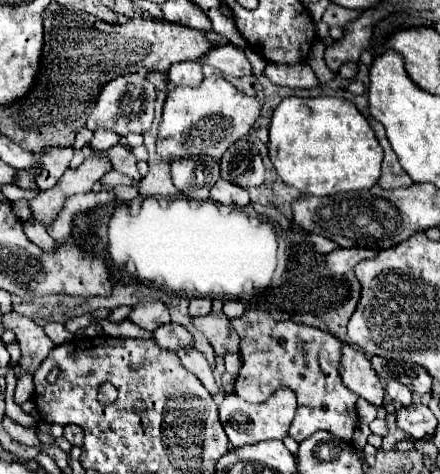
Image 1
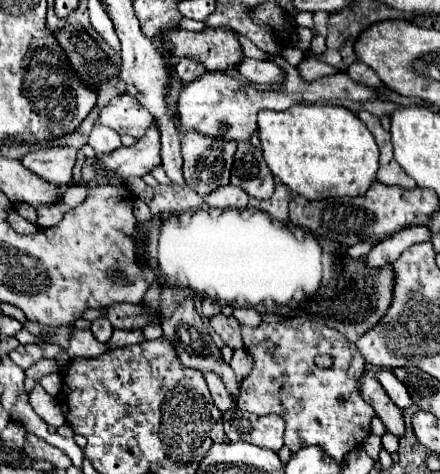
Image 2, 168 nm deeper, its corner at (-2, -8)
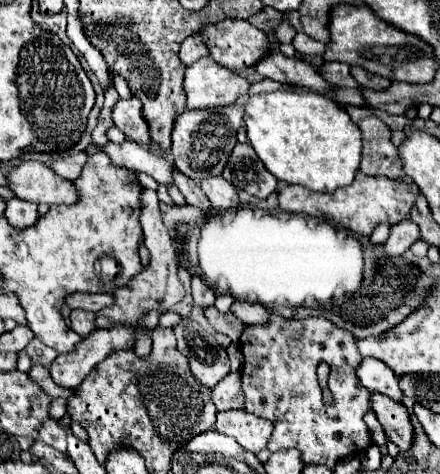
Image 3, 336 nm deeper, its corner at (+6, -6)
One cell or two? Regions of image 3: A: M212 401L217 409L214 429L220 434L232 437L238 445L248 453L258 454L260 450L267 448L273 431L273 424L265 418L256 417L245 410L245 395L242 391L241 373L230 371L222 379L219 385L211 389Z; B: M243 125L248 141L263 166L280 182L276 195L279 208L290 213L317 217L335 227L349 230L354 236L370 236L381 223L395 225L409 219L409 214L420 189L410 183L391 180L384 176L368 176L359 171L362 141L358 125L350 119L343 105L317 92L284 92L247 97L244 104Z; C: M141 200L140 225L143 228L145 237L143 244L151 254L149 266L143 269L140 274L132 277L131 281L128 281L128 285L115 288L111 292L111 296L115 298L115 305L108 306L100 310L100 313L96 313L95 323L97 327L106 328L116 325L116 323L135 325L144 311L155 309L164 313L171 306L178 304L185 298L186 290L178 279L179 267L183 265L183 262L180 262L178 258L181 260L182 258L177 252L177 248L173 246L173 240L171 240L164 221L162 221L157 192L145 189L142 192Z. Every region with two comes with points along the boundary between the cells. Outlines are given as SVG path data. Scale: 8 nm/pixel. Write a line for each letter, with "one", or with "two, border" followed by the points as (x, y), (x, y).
A: two, border (244, 409), (235, 408), (217, 411)
B: two, border (358, 171), (349, 183), (329, 192), (314, 191), (299, 184), (280, 184)
C: one

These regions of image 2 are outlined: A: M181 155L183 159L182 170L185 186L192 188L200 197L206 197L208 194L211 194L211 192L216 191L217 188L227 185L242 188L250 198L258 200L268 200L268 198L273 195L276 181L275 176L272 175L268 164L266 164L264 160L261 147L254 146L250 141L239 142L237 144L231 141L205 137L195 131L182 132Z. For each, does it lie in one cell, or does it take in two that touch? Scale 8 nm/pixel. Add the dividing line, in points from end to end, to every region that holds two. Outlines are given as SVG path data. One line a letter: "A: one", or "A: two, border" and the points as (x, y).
A: two, border (238, 144), (231, 163), (230, 184)

